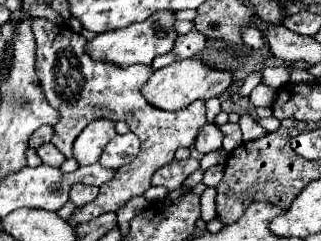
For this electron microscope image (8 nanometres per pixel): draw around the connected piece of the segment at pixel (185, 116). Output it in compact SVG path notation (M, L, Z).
M35 19L33 21L33 33L37 37L37 61L35 69L41 81L41 87L45 83L45 95L53 109L57 109L59 119L55 123L55 135L51 143L69 159L73 141L77 135L95 119L111 119L111 121L125 121L131 131L141 139L141 157L131 161L129 165L121 167L113 179L113 183L101 185L101 191L95 201L89 205L77 207L73 215L69 217L71 225L83 225L101 213L117 211L125 201L129 201L135 195L143 195L151 187L151 177L157 169L165 167L169 161L173 161L173 155L179 147L191 147L197 131L205 125L205 101L195 101L193 105L169 113L155 109L145 101L141 95L141 85L149 79L153 69L149 65L133 65L127 69L115 67L111 63L93 61L85 53L85 39L71 31L67 25L55 25L47 19Z

